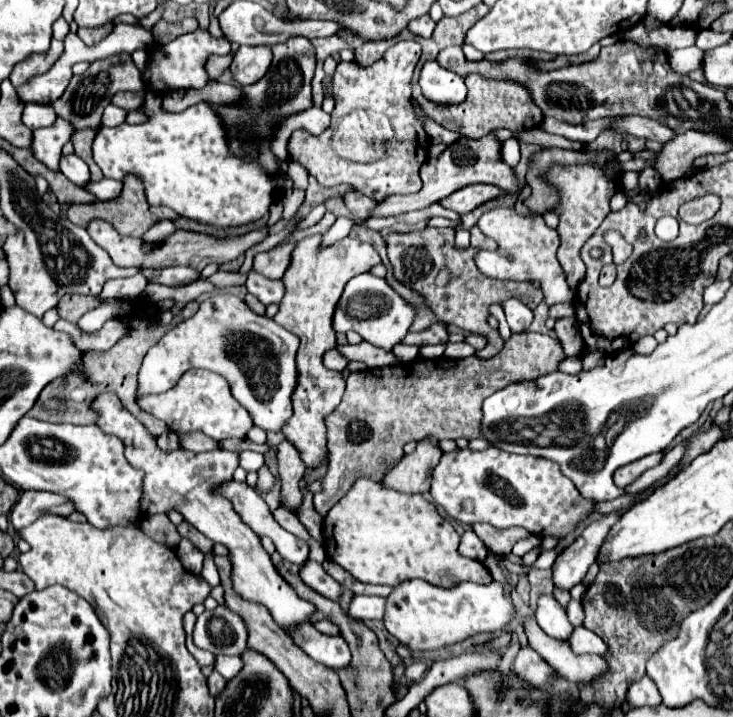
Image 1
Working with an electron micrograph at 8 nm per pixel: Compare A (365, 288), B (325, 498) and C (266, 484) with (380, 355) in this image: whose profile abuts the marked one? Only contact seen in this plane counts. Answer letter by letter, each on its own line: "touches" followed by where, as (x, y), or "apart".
A: touches (376, 346)
B: touches (384, 366)
C: apart

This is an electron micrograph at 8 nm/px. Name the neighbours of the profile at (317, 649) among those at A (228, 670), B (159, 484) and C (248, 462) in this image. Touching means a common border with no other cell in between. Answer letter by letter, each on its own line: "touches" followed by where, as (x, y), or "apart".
A: apart
B: touches (300, 626)
C: apart

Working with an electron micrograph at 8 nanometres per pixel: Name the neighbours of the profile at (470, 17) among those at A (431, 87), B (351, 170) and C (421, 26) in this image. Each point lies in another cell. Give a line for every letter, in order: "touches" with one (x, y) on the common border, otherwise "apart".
A: touches (427, 61)
B: touches (421, 49)
C: touches (427, 37)

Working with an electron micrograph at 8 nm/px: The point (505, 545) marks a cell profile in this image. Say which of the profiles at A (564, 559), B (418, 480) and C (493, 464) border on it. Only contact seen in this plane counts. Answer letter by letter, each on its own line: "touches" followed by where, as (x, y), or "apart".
A: apart
B: apart
C: touches (502, 528)

